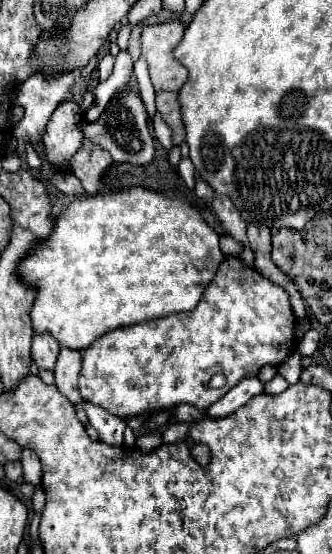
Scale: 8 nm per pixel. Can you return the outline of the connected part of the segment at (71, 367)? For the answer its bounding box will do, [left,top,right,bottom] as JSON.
[54,346,82,404]

